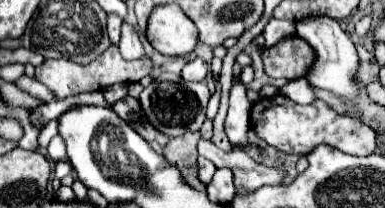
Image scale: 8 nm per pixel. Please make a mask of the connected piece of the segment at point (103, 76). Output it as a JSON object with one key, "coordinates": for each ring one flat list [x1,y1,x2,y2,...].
{"coordinates":[[111,45,105,53,99,55,99,59,95,59,89,65,77,65,67,59,45,59,43,65,35,69,35,79,43,83,45,87,49,87,55,99,67,99,85,91,103,91,115,83,125,83,125,81,137,83,139,79,151,75,151,71,153,71,153,61,145,61,145,57,135,59,135,61,125,61,119,53,119,47]]}

